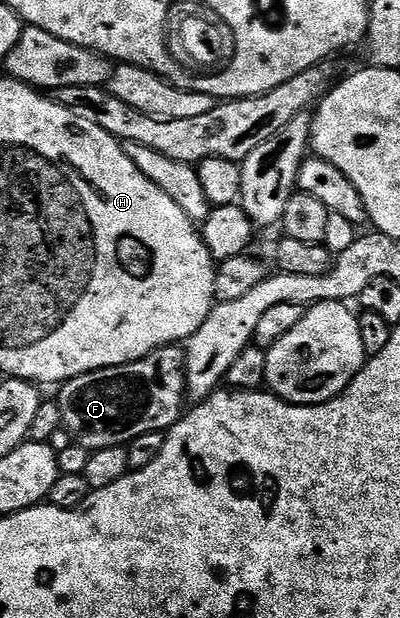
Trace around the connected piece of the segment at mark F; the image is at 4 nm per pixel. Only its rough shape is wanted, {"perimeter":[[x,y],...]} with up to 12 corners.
{"perimeter":[[186,349],[66,381],[62,425],[89,452],[184,415]]}

